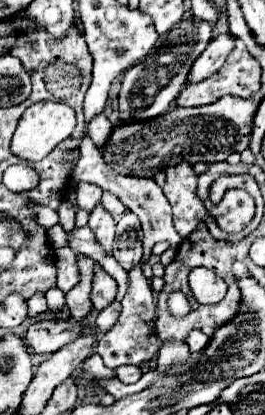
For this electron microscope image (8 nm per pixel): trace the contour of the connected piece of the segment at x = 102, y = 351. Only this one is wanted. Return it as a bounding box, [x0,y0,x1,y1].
[99,263,161,369]

